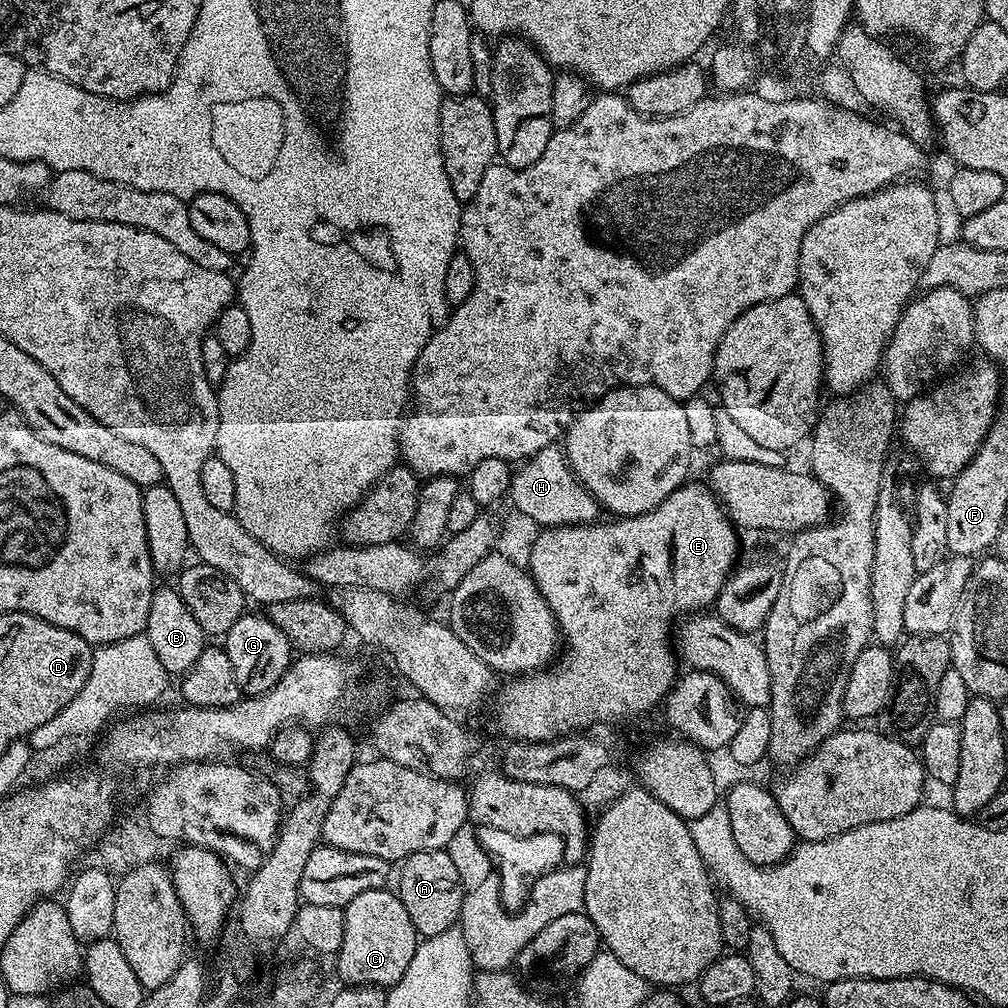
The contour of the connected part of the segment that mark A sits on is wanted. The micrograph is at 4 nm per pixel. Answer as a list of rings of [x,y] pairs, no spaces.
[[[448,851],[419,852],[407,856],[399,868],[398,895],[402,906],[406,906],[406,914],[410,914],[410,922],[414,922],[417,933],[427,938],[457,927],[466,889],[458,878],[454,862],[450,862]]]

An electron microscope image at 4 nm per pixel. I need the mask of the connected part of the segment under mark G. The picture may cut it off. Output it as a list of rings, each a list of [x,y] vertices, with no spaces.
[[[264,614],[240,616],[223,636],[222,647],[230,658],[230,666],[234,666],[234,678],[238,678],[238,686],[245,697],[266,694],[283,678],[294,659],[292,643]]]

